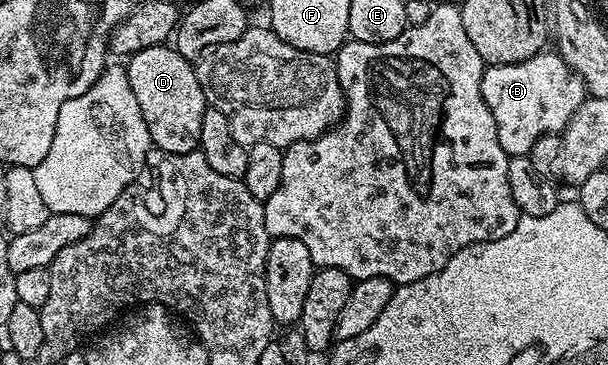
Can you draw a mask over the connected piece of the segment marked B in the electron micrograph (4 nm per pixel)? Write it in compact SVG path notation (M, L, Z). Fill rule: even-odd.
M550 51L539 52L531 59L520 61L514 65L489 65L488 68L486 68L485 74L483 75L483 79L481 80L481 94L487 103L487 107L491 111L491 119L495 119L495 131L499 135L499 143L503 147L503 151L509 154L510 157L524 157L528 155L531 151L531 147L537 142L537 140L540 139L542 134L560 134L568 127L569 120L573 118L573 113L575 111L579 111L581 104L587 100L587 86L585 80L583 80L581 76L569 68L569 64L567 64L566 61L561 58L560 52L549 52Z

